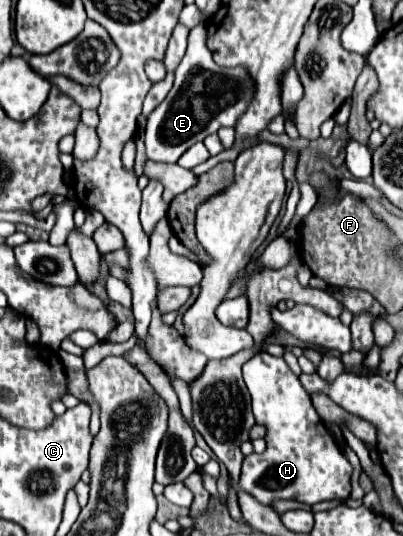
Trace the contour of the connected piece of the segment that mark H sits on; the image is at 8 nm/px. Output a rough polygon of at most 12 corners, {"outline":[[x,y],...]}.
{"outline":[[282,357],[244,363],[262,505],[350,497],[352,465]]}

